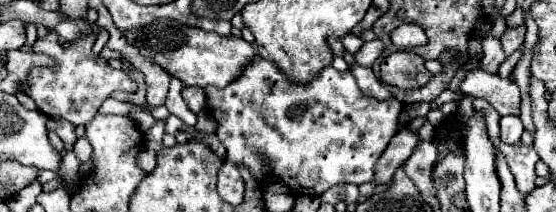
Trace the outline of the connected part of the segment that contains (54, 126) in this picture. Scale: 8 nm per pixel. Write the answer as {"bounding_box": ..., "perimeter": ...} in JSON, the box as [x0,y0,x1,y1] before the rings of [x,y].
{"bounding_box":[47,119,77,151],"perimeter":[[[49,119],[47,127],[49,127],[49,131],[55,131],[55,133],[63,139],[63,143],[65,143],[65,149],[63,149],[63,151],[73,149],[73,143],[75,143],[75,139],[77,139],[77,135],[75,135],[75,125],[73,125],[73,123],[63,121],[63,119]]]}

